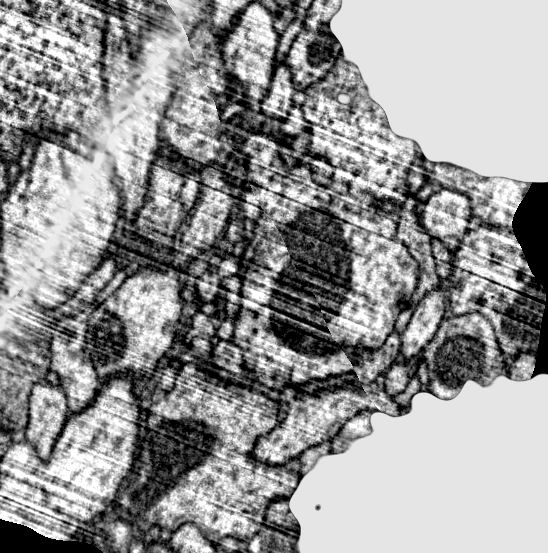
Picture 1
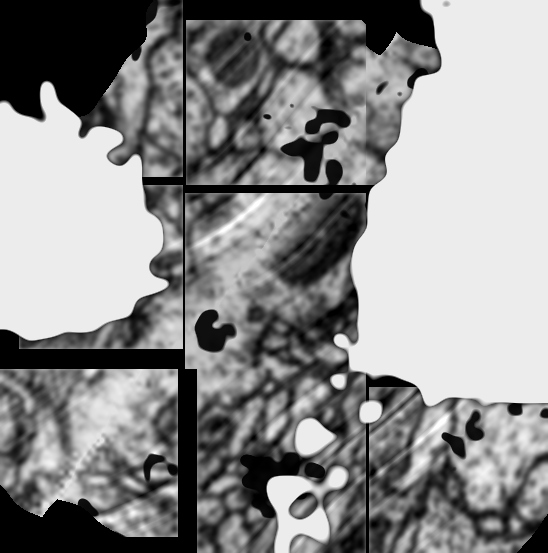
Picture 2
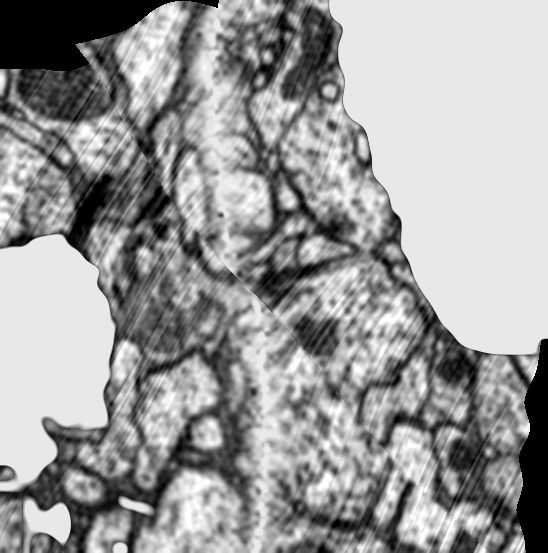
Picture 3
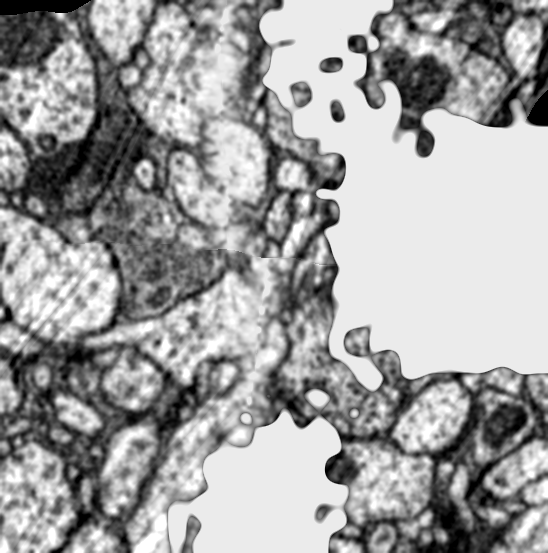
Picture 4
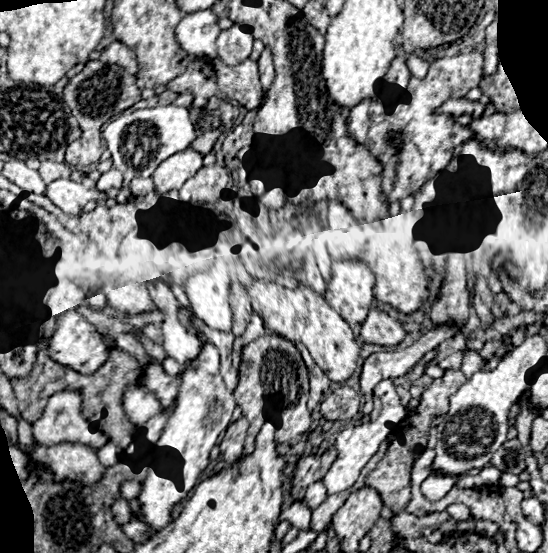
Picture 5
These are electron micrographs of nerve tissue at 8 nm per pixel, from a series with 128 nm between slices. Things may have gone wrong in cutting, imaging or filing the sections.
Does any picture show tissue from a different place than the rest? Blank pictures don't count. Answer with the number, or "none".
5

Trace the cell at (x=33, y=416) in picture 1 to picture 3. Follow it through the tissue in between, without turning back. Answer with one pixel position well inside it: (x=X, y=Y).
(x=106, y=545)

